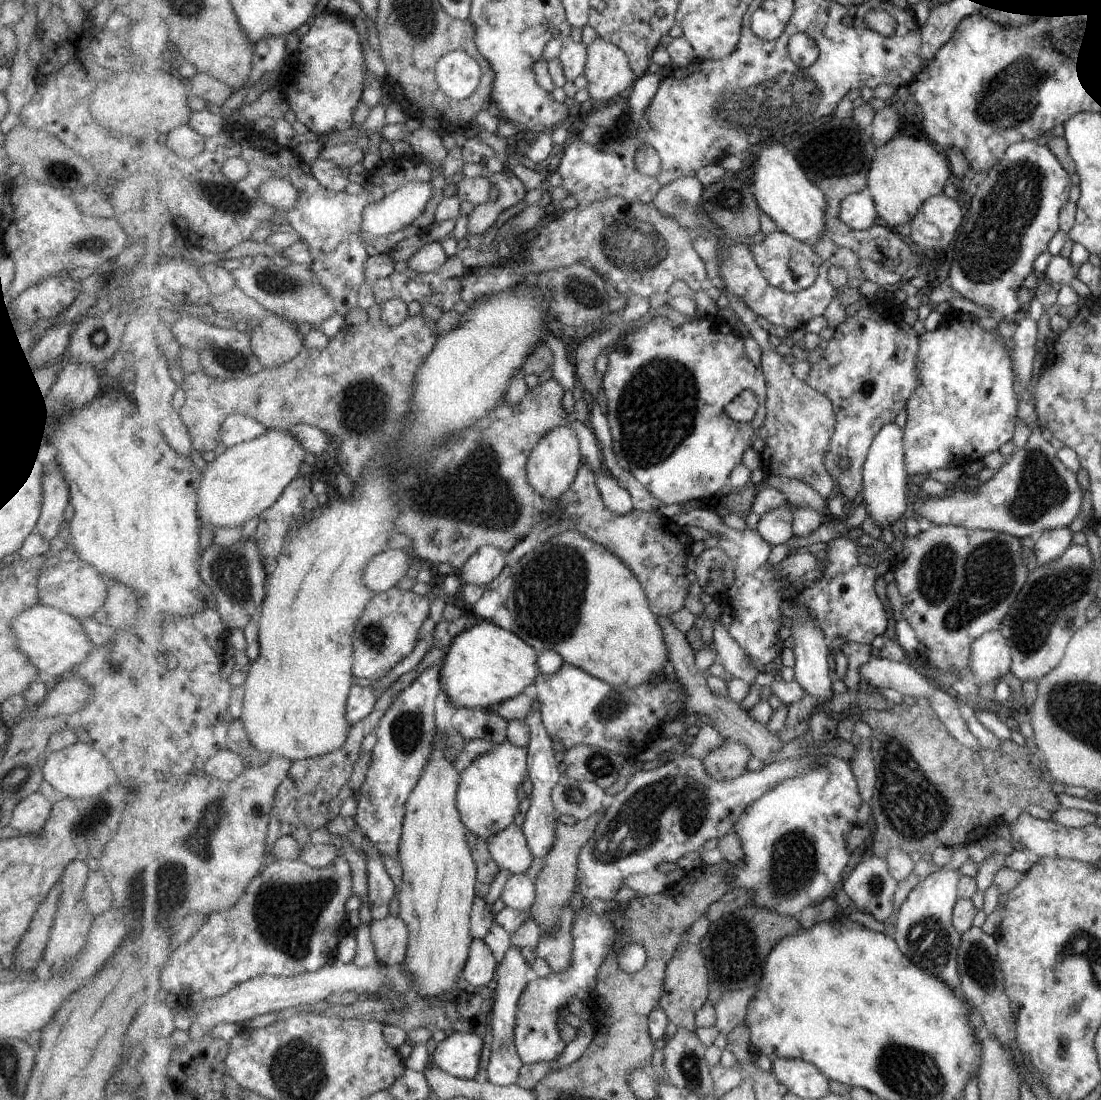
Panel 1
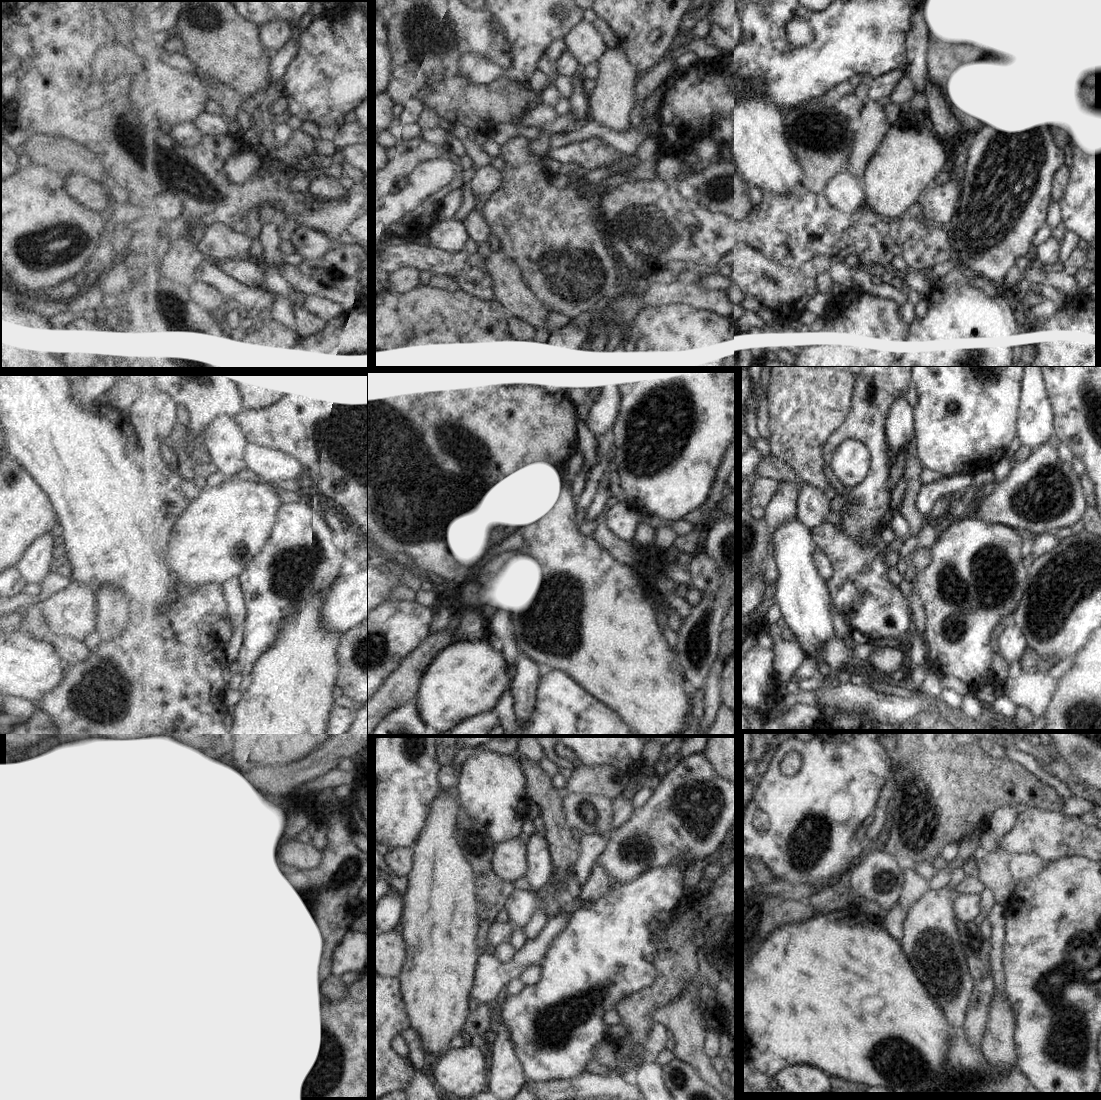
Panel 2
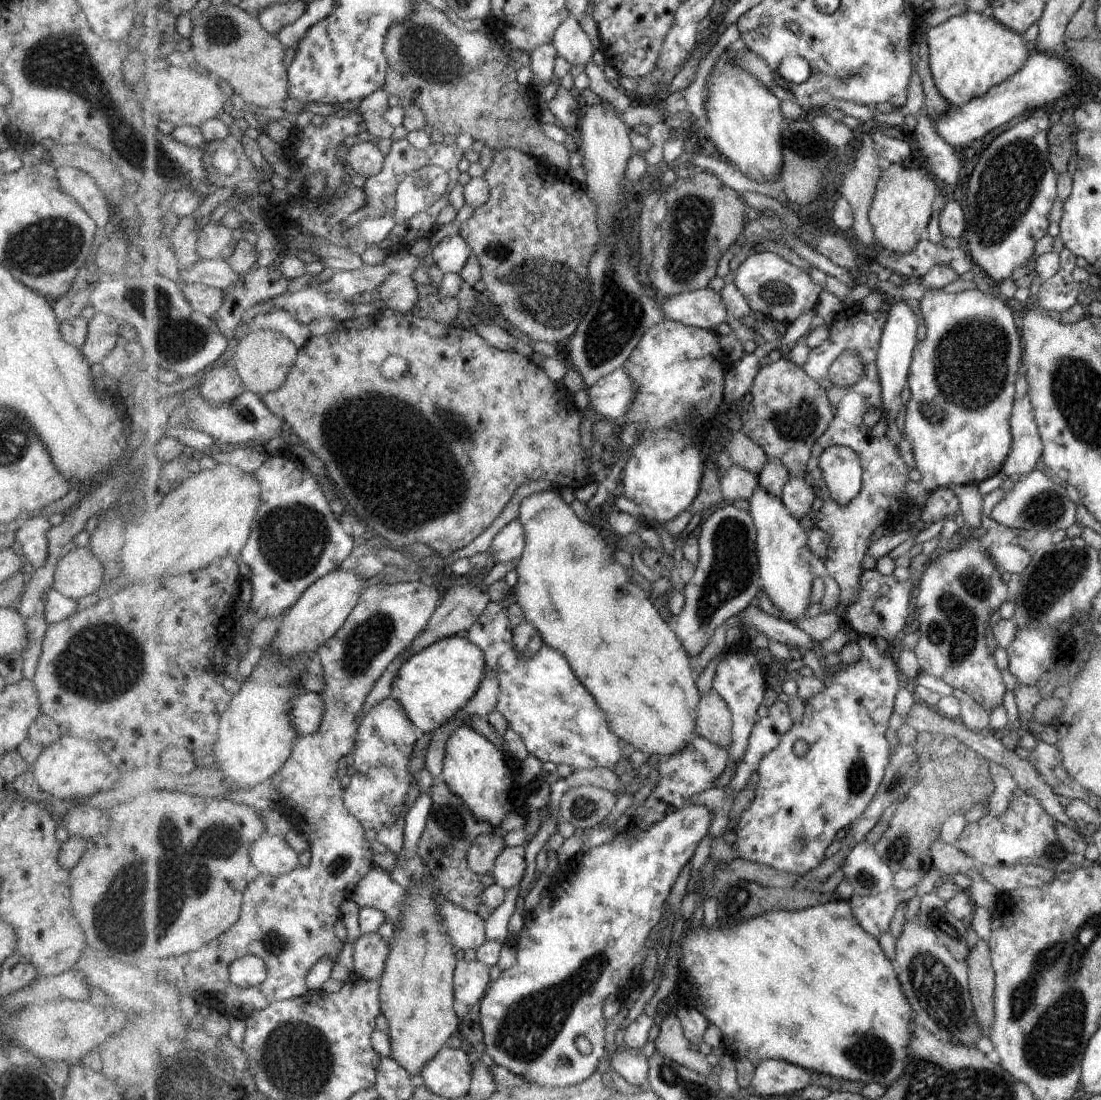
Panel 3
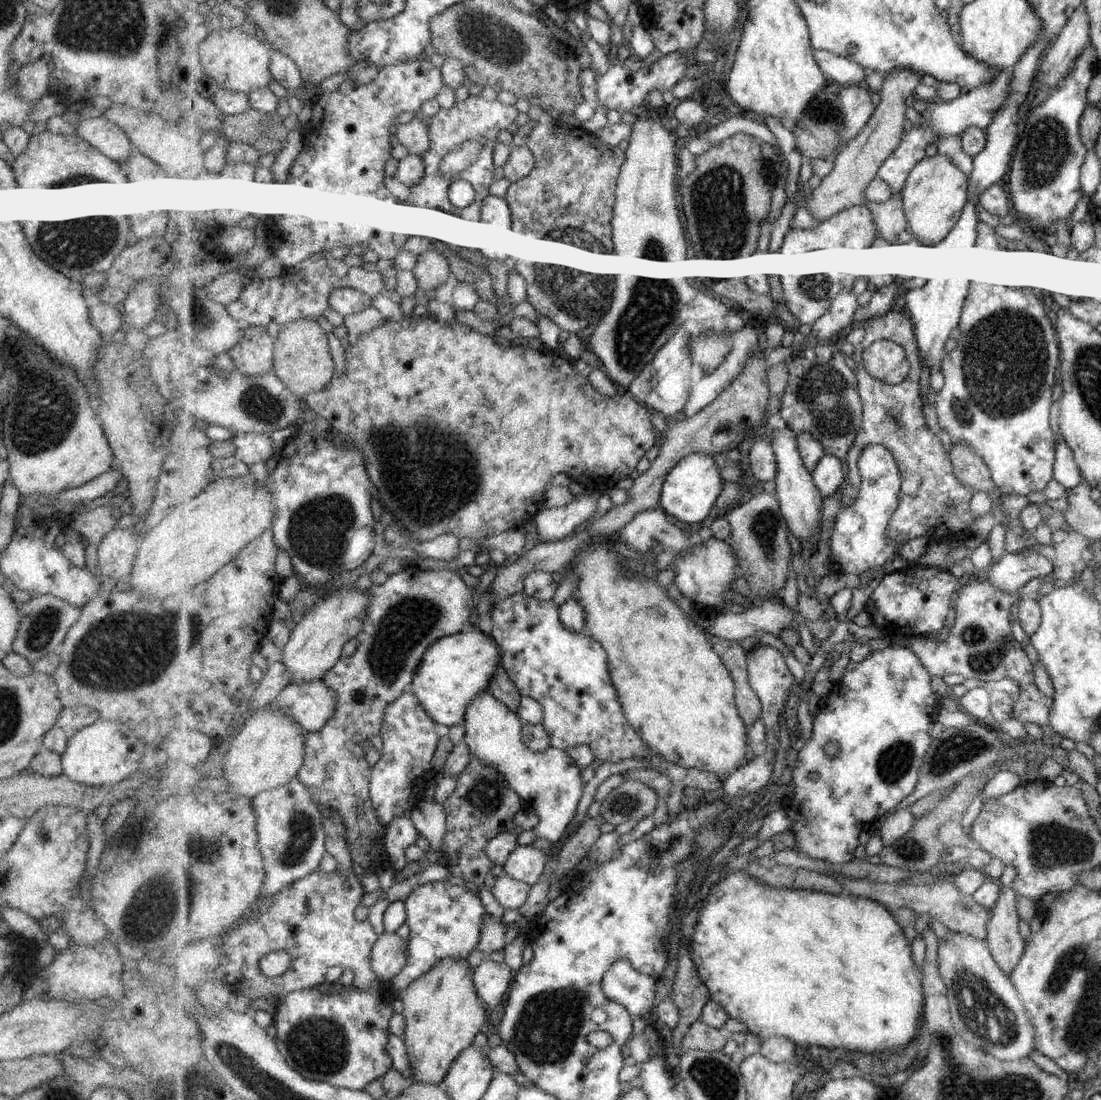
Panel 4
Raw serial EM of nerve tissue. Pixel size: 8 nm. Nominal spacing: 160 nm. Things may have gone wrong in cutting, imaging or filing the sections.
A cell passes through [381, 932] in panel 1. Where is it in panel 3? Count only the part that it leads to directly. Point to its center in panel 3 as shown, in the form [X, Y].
[371, 953]

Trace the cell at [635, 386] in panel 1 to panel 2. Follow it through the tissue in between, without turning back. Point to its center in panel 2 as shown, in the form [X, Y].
[682, 397]

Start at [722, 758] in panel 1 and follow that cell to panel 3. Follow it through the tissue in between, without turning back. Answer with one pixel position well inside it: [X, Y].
[716, 718]

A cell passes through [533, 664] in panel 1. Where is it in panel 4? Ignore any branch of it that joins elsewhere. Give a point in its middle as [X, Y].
[456, 670]

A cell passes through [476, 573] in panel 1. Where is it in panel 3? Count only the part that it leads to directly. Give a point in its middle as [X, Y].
[511, 543]

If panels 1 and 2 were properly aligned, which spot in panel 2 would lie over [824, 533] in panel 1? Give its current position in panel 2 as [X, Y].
[834, 528]

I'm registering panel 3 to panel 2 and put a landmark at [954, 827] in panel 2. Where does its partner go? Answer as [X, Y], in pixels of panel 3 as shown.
[943, 829]

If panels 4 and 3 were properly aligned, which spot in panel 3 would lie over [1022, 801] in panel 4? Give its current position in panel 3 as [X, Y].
[991, 807]

